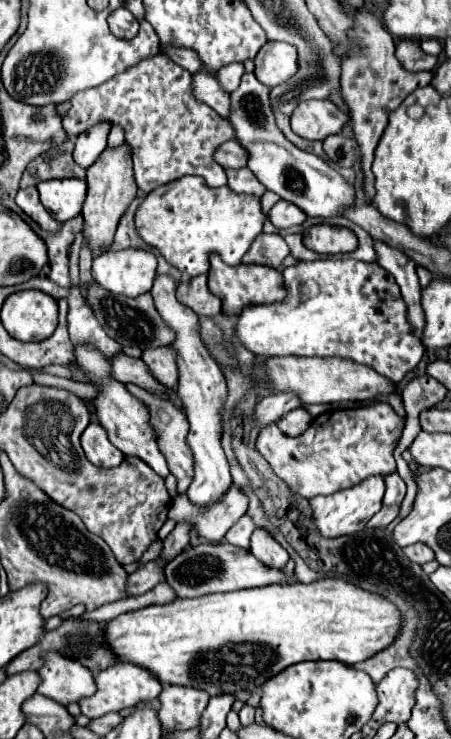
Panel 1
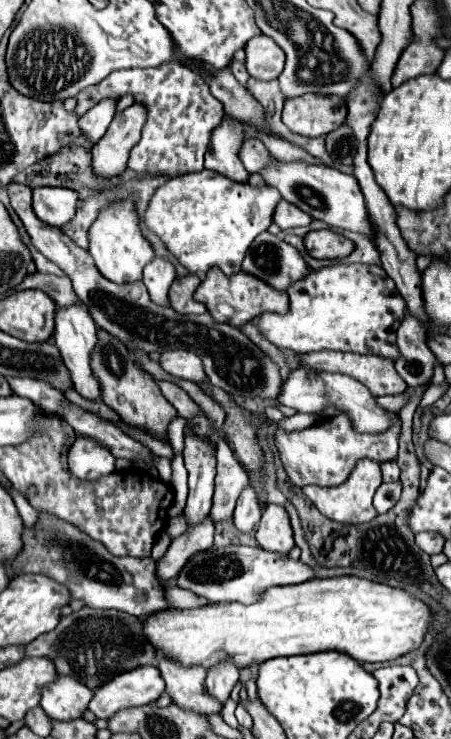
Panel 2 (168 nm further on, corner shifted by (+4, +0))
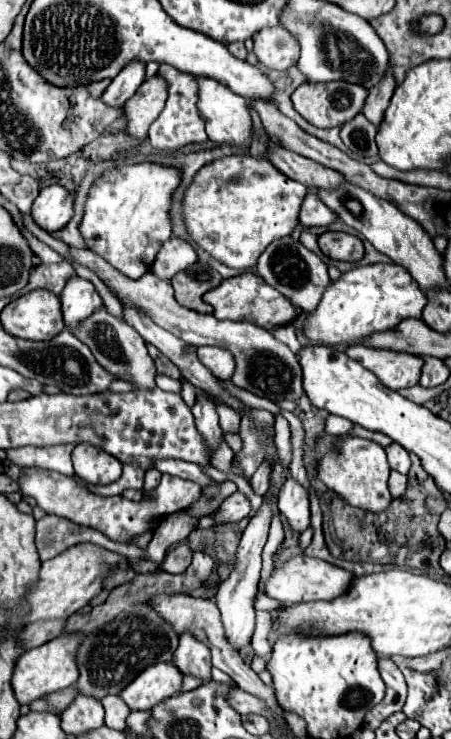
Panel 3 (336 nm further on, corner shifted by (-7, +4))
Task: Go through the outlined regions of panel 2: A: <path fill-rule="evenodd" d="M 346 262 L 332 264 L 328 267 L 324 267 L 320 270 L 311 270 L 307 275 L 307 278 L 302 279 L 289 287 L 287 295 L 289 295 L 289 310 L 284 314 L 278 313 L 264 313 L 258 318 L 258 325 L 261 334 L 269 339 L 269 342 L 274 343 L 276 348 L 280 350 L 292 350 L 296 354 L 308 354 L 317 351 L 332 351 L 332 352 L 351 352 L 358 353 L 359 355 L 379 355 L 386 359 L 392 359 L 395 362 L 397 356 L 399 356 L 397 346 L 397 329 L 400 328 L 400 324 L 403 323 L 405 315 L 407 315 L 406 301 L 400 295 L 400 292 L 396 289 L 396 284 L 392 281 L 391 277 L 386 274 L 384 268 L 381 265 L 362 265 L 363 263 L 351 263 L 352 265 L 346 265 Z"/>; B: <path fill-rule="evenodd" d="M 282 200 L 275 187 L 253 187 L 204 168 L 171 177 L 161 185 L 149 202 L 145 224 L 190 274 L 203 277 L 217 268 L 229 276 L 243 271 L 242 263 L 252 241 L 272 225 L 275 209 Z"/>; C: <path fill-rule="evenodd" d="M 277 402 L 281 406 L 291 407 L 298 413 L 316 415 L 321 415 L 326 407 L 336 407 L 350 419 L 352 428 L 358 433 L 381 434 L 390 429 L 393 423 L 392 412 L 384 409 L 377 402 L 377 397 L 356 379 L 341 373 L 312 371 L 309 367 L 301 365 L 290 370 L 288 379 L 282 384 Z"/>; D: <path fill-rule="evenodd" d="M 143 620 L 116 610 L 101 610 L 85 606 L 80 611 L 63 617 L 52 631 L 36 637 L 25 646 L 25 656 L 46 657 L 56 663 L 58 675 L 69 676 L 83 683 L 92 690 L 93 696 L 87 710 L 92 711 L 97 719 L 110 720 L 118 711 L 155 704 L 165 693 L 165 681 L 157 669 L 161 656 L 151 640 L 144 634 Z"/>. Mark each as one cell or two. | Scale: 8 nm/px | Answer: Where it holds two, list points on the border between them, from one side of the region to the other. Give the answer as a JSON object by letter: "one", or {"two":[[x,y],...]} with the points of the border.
{"A":"one","B":"one","C":"one","D":{"two":[[156,666],[143,665],[125,670],[93,692]]}}

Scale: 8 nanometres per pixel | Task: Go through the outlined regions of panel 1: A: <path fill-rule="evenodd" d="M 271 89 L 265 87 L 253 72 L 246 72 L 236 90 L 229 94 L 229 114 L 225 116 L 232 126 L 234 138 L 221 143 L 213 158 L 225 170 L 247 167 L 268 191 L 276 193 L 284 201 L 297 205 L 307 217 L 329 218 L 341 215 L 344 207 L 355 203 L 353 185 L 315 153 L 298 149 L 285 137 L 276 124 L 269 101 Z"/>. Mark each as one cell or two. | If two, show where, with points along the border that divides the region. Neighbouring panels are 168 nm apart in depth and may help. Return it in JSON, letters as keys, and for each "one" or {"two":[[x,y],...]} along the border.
{"A":{"two":[[234,137],[247,155],[247,166]]}}

